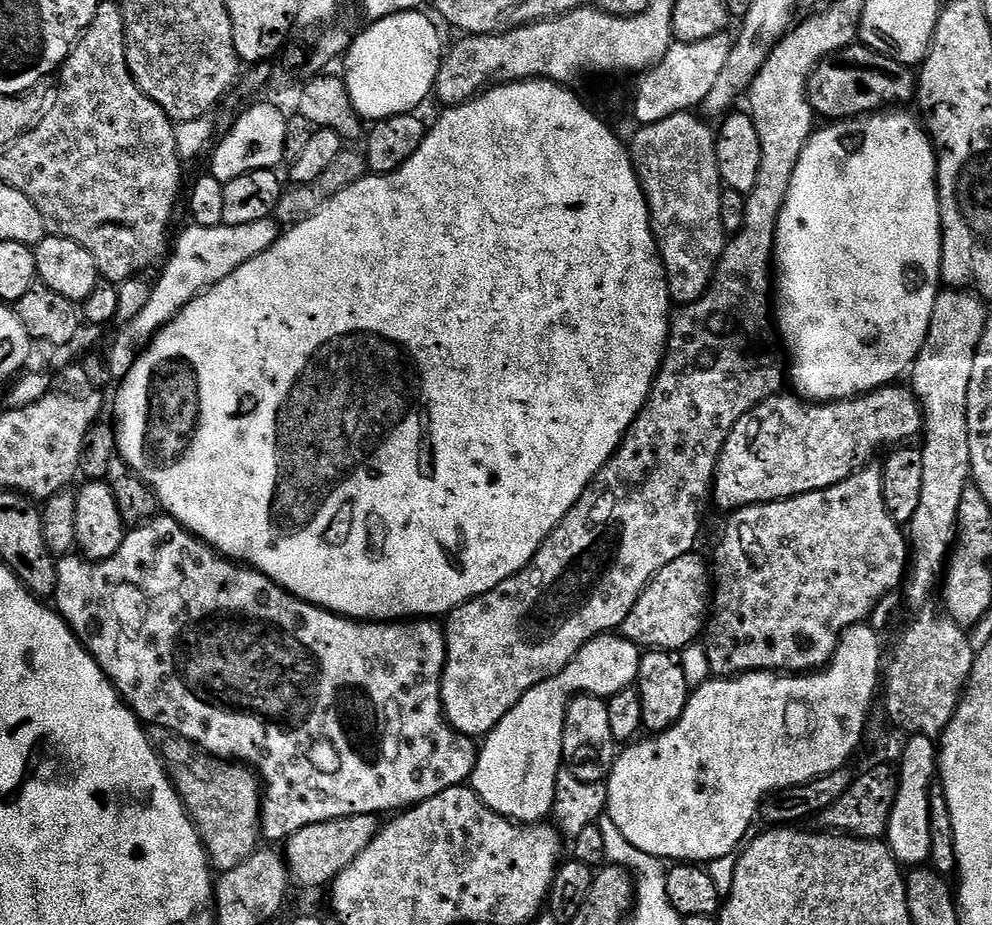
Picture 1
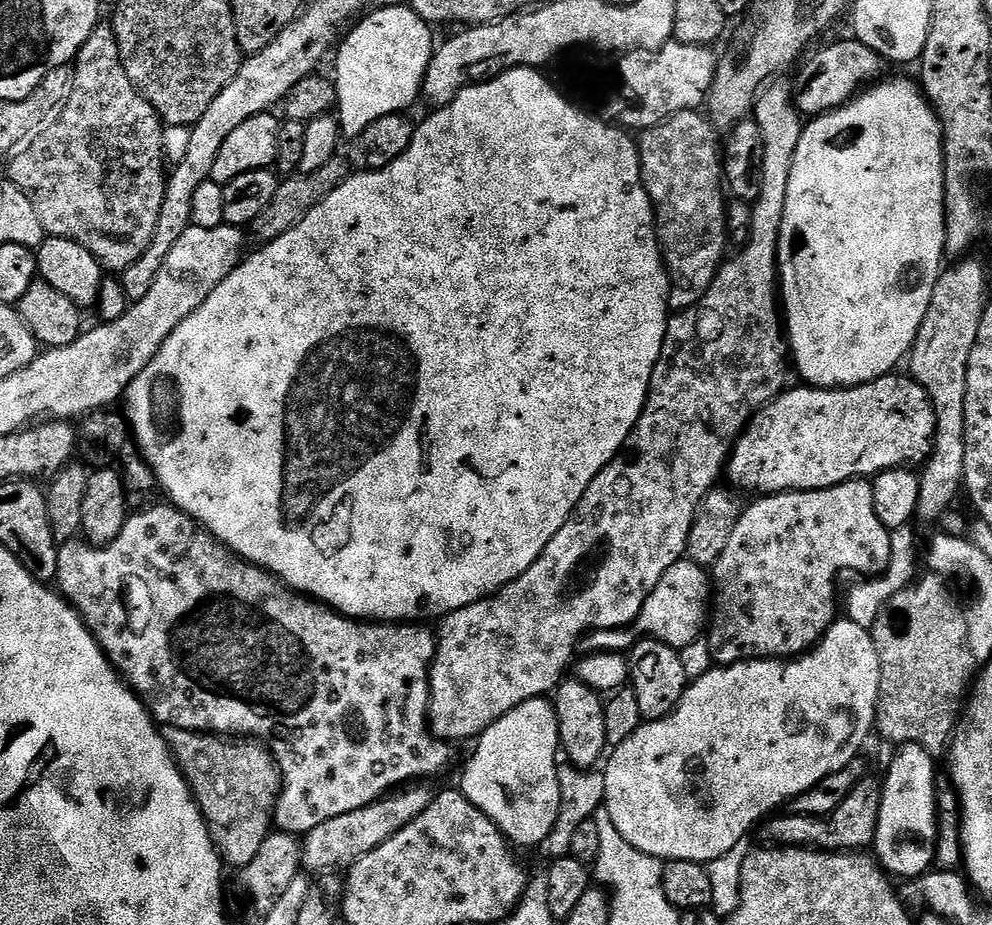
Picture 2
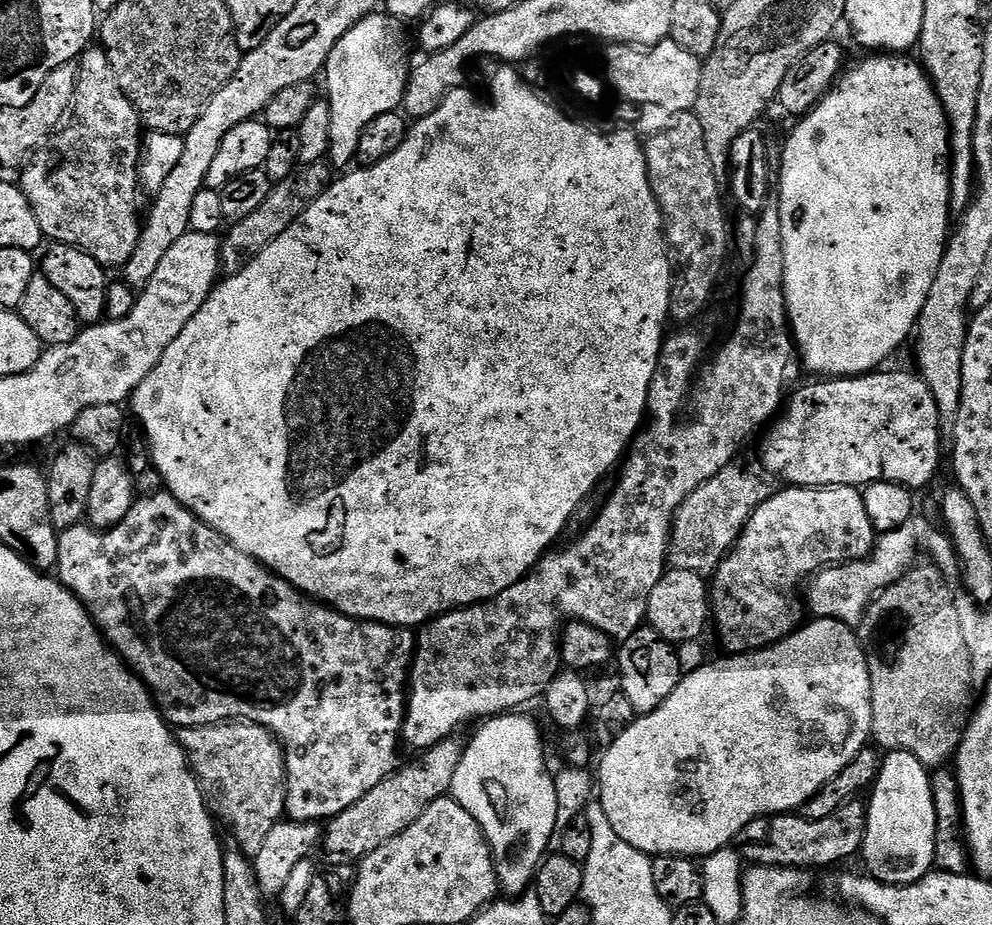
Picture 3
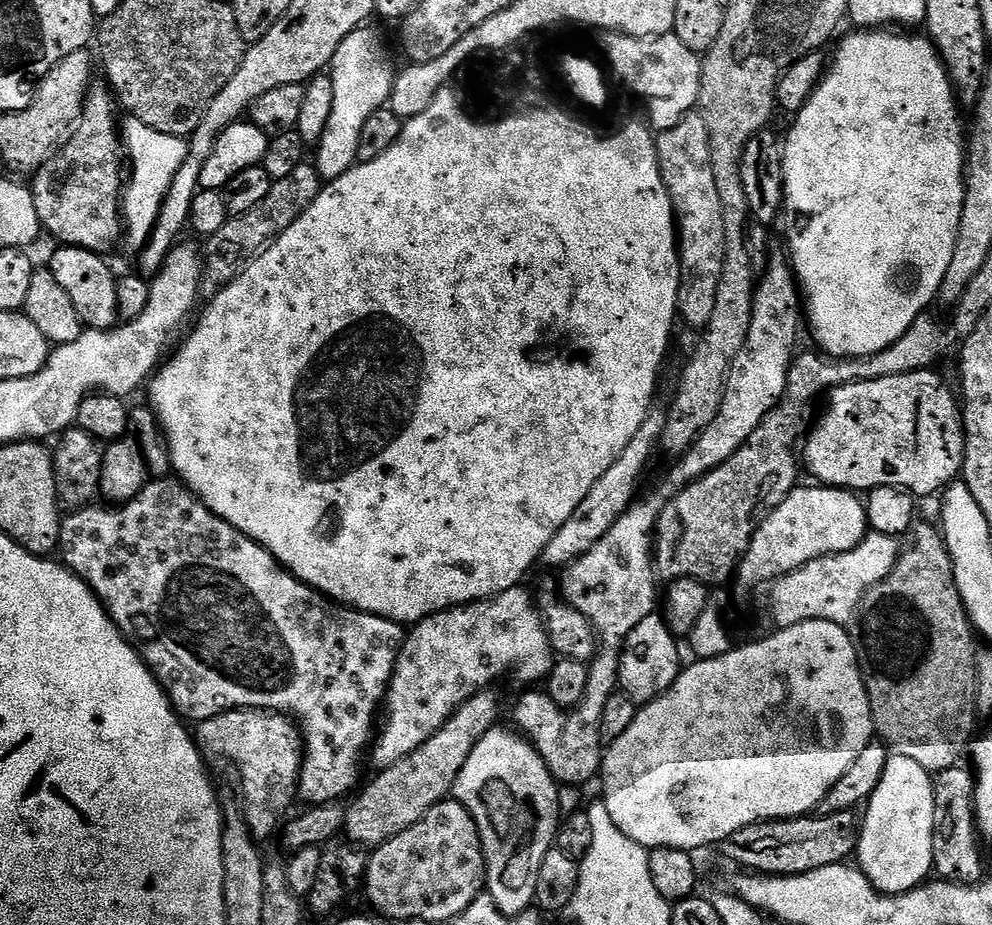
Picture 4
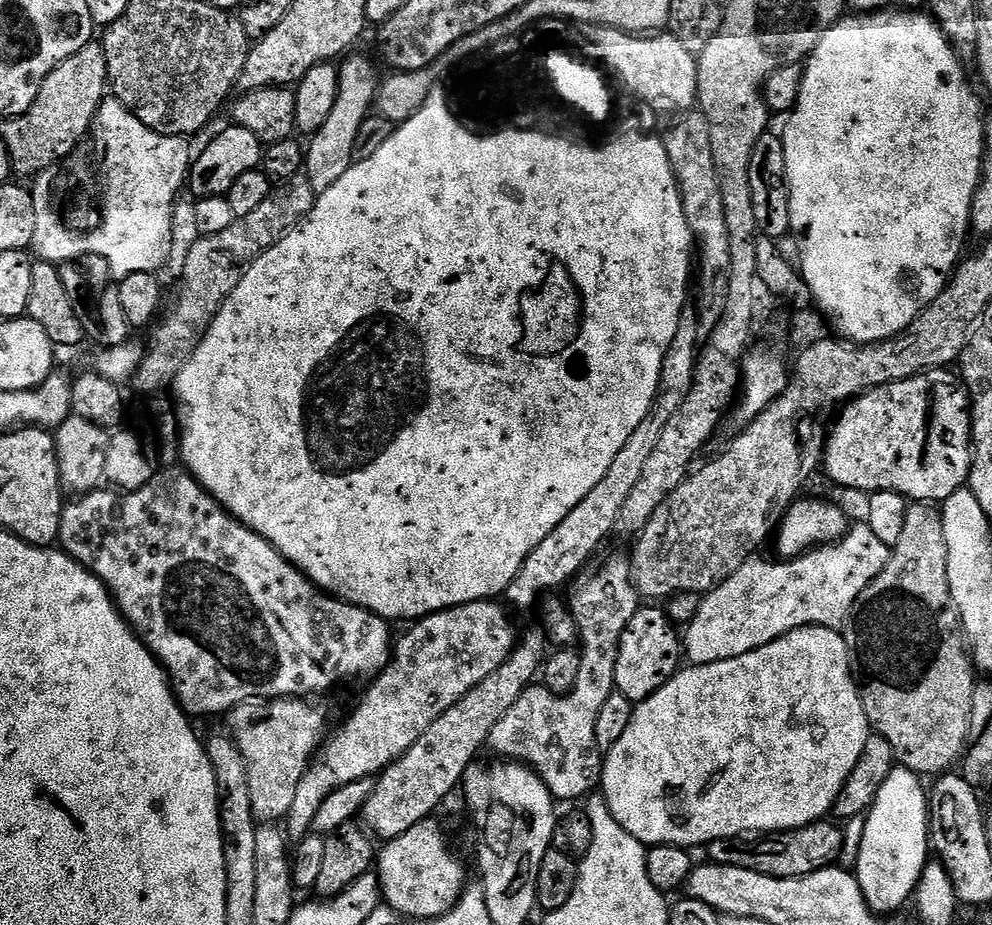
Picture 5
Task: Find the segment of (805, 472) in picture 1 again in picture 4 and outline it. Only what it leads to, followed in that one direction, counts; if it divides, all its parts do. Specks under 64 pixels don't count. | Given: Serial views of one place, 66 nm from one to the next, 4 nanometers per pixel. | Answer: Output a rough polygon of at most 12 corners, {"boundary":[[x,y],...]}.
{"boundary":[[936,370],[827,393],[802,460],[864,494],[943,493],[964,467]]}

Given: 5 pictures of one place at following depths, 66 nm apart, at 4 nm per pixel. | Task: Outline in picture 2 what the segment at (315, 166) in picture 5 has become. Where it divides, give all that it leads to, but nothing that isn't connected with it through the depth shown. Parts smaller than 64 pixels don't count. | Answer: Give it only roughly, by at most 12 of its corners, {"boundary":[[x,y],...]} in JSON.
{"boundary":[[377,7],[334,52],[345,137],[424,87],[433,25]]}

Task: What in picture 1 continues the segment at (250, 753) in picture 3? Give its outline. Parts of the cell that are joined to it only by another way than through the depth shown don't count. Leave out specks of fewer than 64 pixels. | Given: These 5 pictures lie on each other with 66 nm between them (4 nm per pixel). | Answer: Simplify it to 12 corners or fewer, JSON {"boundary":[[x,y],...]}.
{"boundary":[[147,725],[217,873],[262,833],[262,781],[243,762]]}

